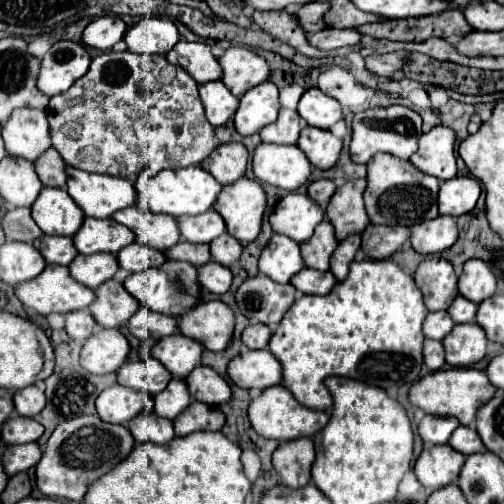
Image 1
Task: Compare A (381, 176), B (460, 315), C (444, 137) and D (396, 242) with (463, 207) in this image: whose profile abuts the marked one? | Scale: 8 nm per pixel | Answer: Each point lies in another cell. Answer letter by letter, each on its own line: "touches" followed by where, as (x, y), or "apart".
A: touches (437, 197)
B: apart
C: touches (447, 179)
D: apart

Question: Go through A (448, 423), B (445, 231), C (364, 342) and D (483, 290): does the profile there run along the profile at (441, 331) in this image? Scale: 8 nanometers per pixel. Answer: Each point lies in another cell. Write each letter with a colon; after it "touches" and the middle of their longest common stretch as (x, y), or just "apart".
A: apart
B: apart
C: touches (422, 324)
D: apart

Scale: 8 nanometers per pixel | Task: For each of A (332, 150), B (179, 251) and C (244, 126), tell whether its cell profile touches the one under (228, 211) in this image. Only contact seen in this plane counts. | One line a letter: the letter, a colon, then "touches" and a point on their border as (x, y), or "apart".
A: apart
B: apart
C: apart

